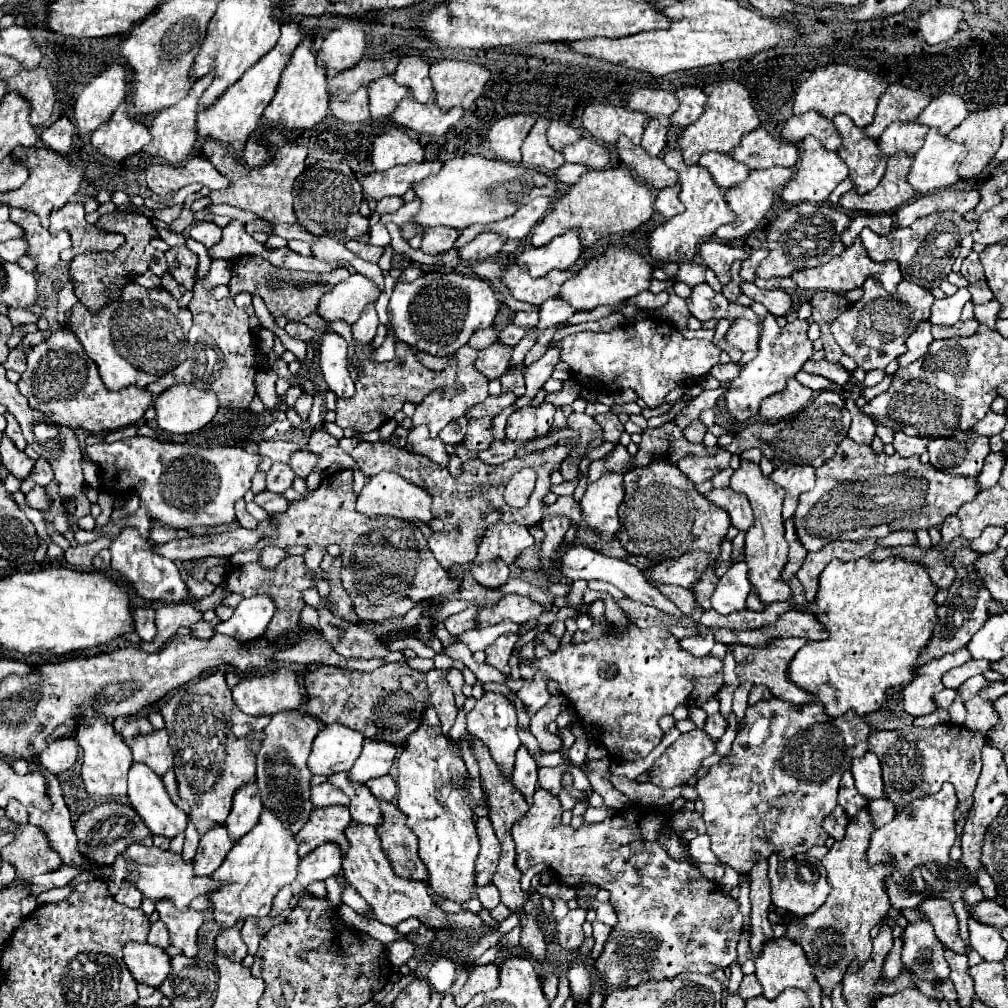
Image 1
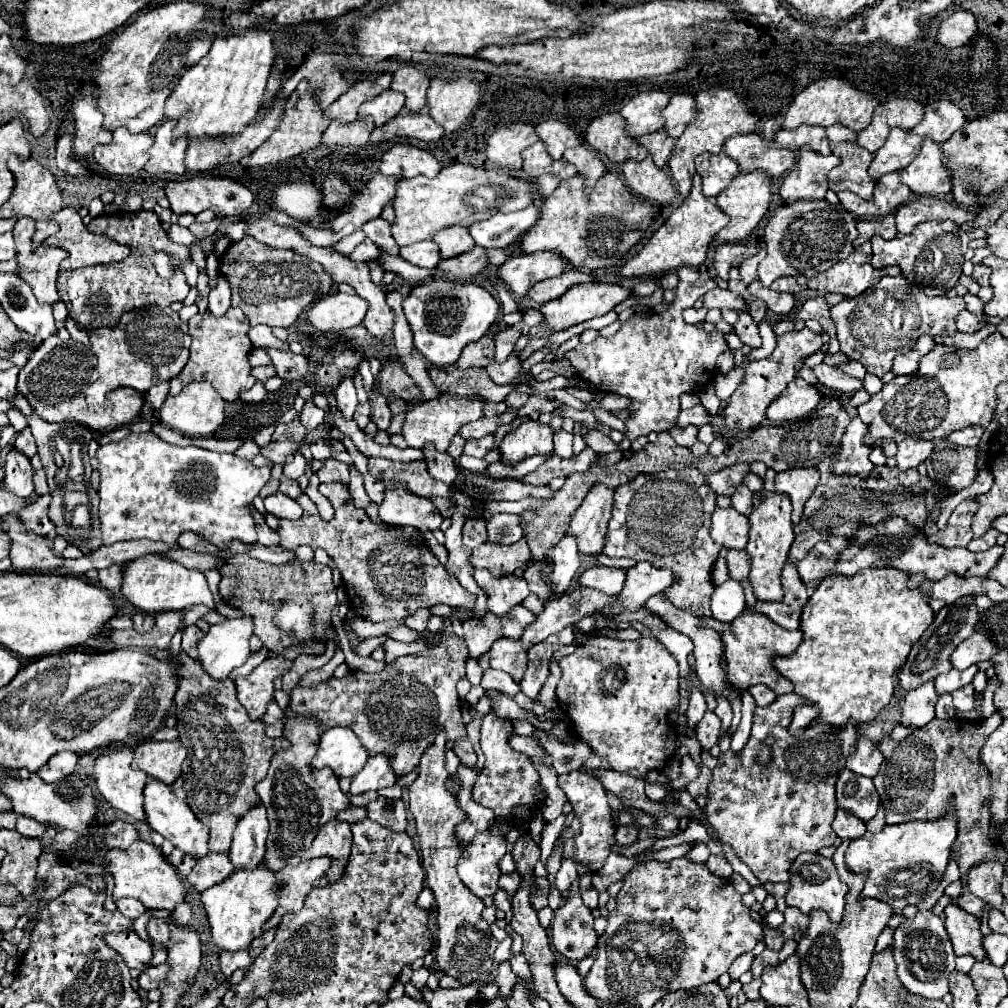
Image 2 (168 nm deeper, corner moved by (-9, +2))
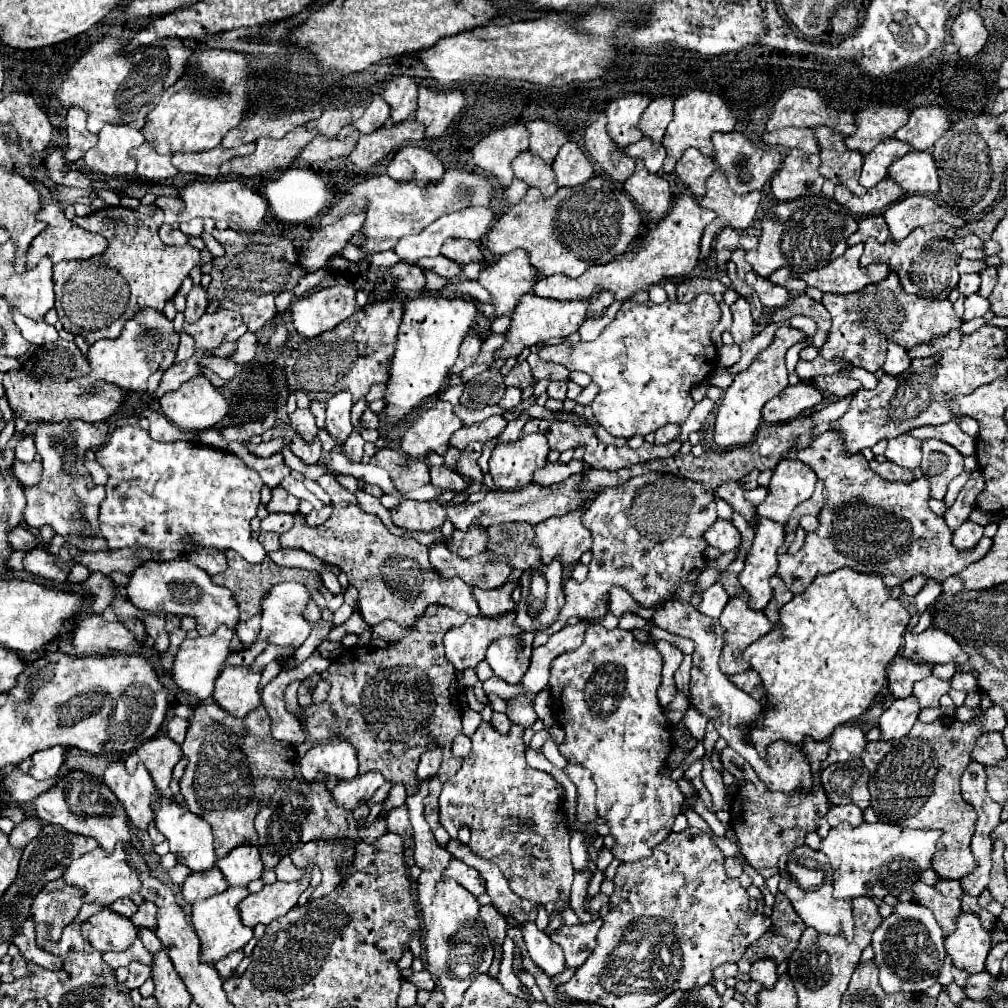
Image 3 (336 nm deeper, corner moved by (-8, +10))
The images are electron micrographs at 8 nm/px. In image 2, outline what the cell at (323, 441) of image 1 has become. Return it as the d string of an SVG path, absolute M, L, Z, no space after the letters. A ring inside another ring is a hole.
M319 440L319 442L311 444L311 454L315 460L327 460L327 458L331 458L331 446L325 440Z

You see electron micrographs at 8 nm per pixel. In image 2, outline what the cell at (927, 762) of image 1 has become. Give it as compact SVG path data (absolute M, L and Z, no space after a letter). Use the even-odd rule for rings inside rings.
M999 712L979 721L933 718L927 726L913 730L913 734L909 734L901 742L893 742L889 736L879 742L879 750L883 752L885 760L873 784L879 792L881 808L885 810L887 824L899 824L899 822L909 822L909 820L937 820L949 812L949 802L953 802L955 814L957 814L957 840L955 840L957 848L953 848L955 852L951 852L951 858L959 864L961 884L967 884L967 870L971 870L971 866L977 866L979 862L987 862L987 860L995 860L1001 864L1007 862L1005 850L1001 846L995 846L987 836L989 832L989 784L987 784L989 778L983 766L979 764L979 752L983 748L983 742L1002 721L1003 718Z

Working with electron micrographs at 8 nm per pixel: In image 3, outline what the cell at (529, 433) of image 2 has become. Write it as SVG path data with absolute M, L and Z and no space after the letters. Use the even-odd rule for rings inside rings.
M528 434L516 442L500 442L490 456L490 474L498 488L514 488L532 482L536 468L546 464L550 446L544 434Z

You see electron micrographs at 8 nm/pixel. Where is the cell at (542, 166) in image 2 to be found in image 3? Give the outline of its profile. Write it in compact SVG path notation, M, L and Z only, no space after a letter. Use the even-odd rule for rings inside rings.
M520 152L514 162L512 162L512 170L514 176L528 182L530 186L536 186L542 190L542 194L552 196L558 190L556 178L554 178L554 168L548 162L542 162L542 158L538 158L532 152Z

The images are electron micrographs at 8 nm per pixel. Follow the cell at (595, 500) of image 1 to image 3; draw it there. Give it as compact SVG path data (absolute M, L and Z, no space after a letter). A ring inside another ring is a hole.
M582 504L582 508L572 510L566 516L554 516L534 526L536 532L534 542L542 550L544 564L558 556L562 558L564 566L572 566L580 560L580 556L586 550L590 550L592 532L582 526L582 512L586 508L588 504Z

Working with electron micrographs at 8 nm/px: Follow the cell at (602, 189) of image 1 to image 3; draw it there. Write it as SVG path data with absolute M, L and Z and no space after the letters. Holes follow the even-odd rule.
M594 176L582 186L558 188L552 198L544 198L538 188L528 194L492 226L488 248L494 254L508 254L516 248L530 252L534 266L542 276L566 274L578 278L592 264L606 264L624 254L628 244L638 236L642 214L636 204L614 186L608 176Z

